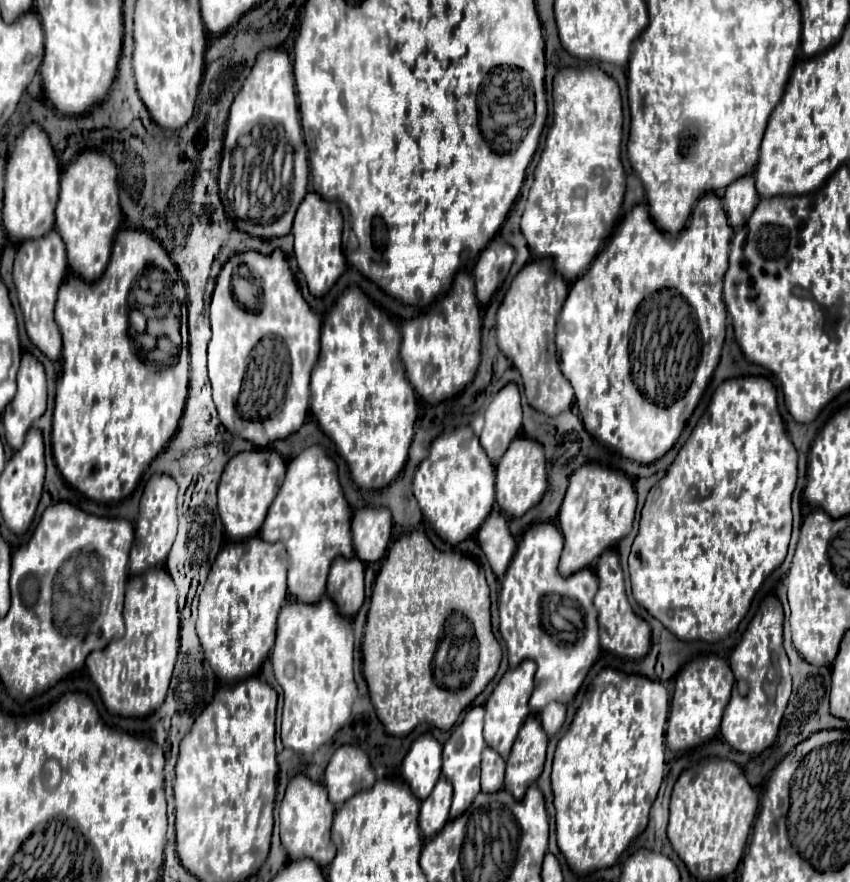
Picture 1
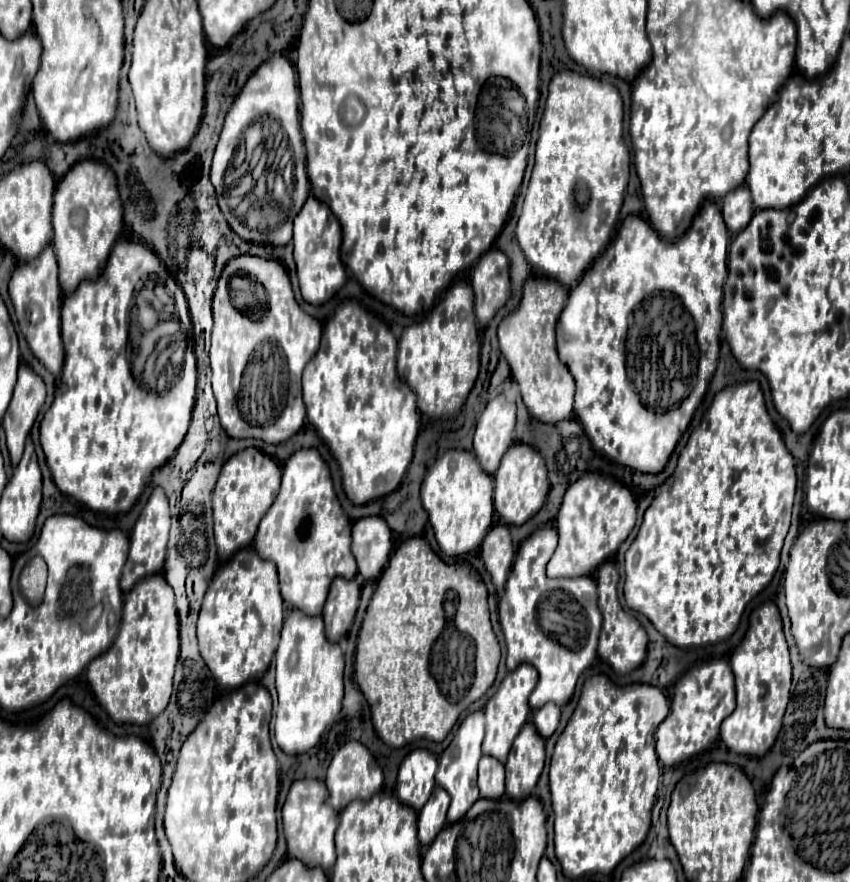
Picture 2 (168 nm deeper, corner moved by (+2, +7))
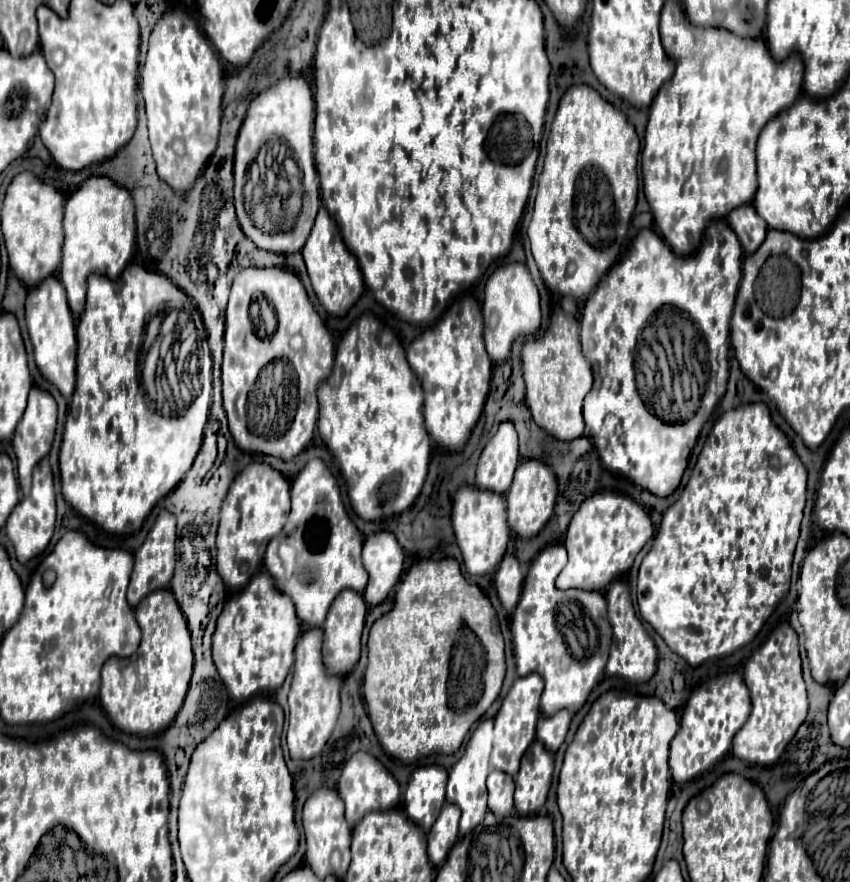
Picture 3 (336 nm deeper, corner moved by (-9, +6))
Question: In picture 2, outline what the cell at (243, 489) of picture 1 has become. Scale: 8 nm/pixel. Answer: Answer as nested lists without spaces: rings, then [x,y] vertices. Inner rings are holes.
[[[256,448],[242,450],[234,454],[220,472],[214,488],[212,508],[214,508],[214,538],[220,560],[230,560],[238,550],[252,544],[258,524],[266,510],[272,506],[280,490],[280,468],[278,464]]]

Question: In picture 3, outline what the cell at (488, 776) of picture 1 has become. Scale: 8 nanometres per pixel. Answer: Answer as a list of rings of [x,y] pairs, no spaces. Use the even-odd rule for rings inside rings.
[[[493,769],[487,777],[487,789],[489,789],[489,809],[497,817],[507,817],[513,811],[513,791],[515,791],[515,779],[505,773]]]

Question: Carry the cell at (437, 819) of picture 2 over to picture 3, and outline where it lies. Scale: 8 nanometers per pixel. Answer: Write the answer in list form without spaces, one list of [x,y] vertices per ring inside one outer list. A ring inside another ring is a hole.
[[[445,803],[445,807],[441,809],[437,821],[433,823],[429,835],[427,835],[427,853],[433,865],[441,865],[449,853],[449,849],[453,847],[453,843],[459,837],[459,817],[461,811],[455,803]]]

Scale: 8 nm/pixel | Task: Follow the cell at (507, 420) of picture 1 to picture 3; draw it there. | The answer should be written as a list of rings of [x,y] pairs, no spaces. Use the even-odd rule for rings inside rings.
[[[501,421],[497,433],[485,445],[479,465],[475,485],[479,489],[491,489],[505,493],[513,481],[513,473],[519,465],[519,441],[513,421]]]

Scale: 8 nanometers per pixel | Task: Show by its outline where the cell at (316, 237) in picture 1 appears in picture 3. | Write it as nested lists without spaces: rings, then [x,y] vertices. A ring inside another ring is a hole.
[[[321,205],[321,211],[317,213],[315,227],[301,253],[303,253],[307,273],[311,277],[311,285],[319,303],[331,315],[345,315],[363,293],[363,275],[357,267],[357,259],[349,253],[345,241],[341,239],[341,231],[337,231],[335,219],[329,215],[329,211],[325,211],[323,205]]]

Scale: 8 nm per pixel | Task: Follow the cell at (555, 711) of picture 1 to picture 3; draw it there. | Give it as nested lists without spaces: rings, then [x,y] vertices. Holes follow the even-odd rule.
[[[559,711],[553,717],[541,717],[539,719],[539,723],[537,723],[537,739],[551,753],[555,753],[561,747],[561,743],[565,741],[571,717],[573,717],[571,711]]]

